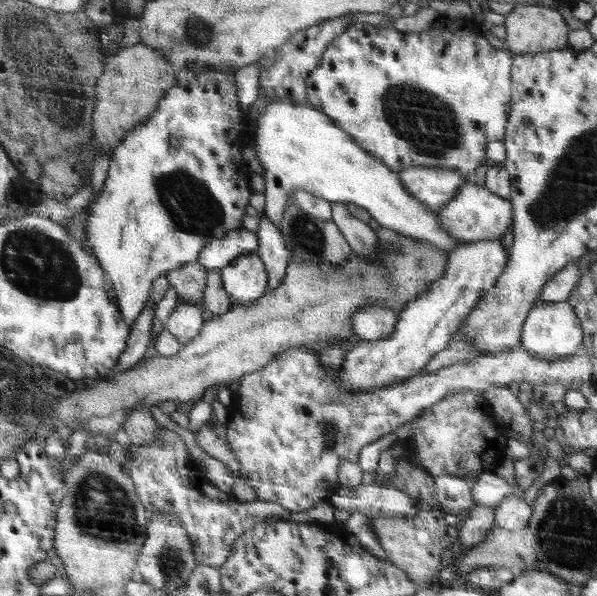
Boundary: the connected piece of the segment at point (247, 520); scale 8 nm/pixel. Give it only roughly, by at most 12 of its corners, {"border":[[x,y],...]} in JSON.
{"border":[[157,428],[126,467],[148,514],[168,514],[198,566],[226,565],[279,503],[206,498],[186,443]]}

